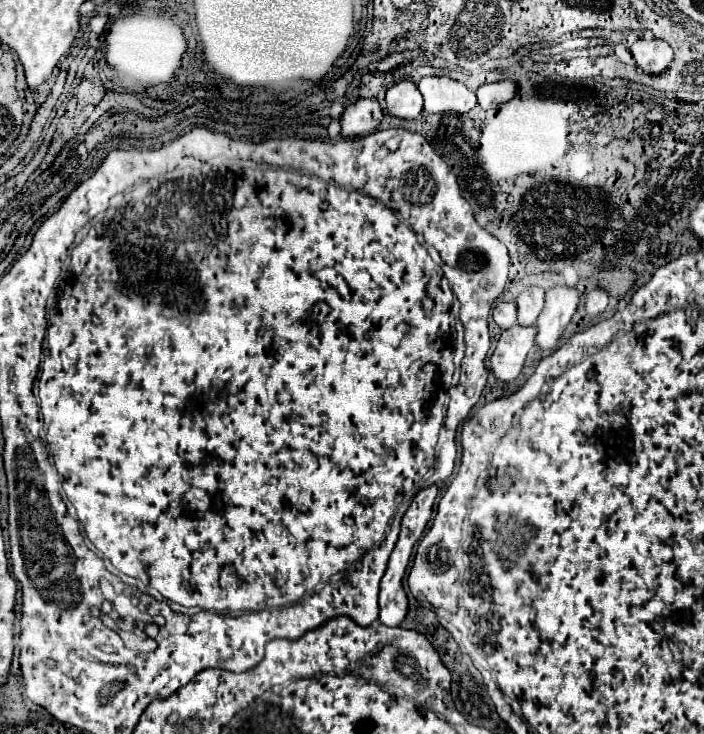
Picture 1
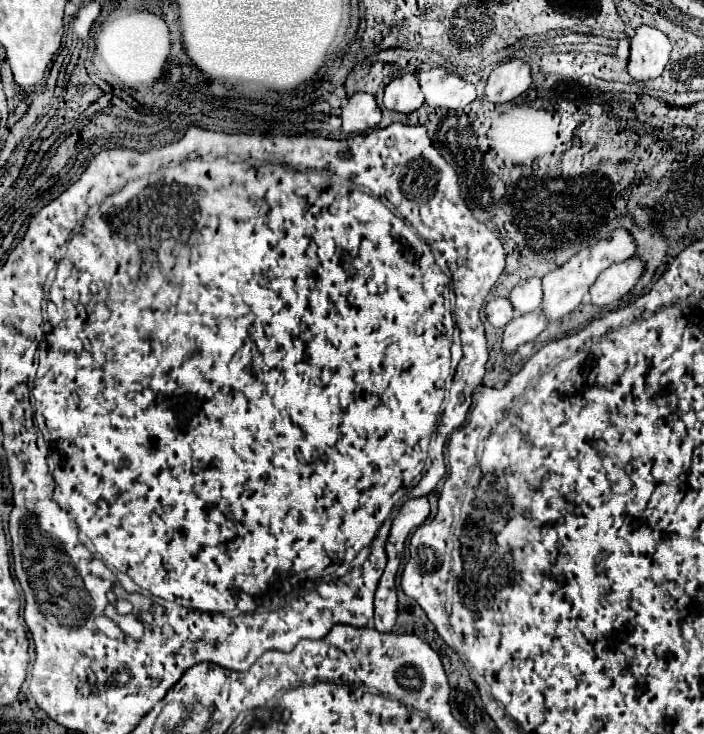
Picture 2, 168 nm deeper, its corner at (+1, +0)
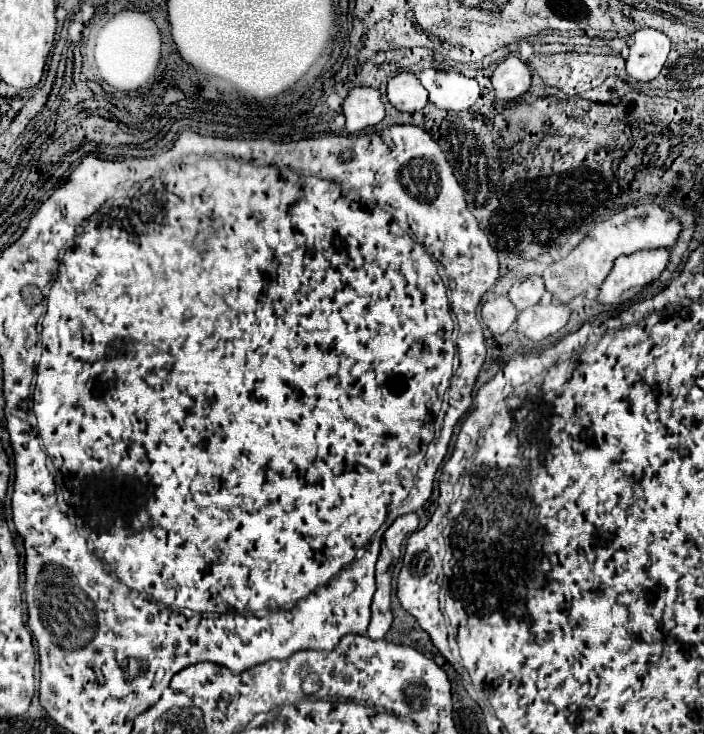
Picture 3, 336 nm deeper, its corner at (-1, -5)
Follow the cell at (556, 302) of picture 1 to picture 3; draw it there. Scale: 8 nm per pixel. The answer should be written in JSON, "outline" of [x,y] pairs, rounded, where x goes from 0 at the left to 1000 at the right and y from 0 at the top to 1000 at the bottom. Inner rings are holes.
{"outline":[[[906,278],[892,281],[881,289],[875,289],[869,297],[847,305],[832,324],[798,354],[781,360],[773,368],[773,384],[776,395],[784,398],[787,409],[798,409],[810,414],[821,401],[832,398],[835,390],[852,390],[861,376],[866,373],[872,354],[884,346],[898,346],[918,338],[940,338],[960,332],[963,322],[969,316],[969,305],[963,297],[957,297],[949,286],[943,286],[935,278]]]}

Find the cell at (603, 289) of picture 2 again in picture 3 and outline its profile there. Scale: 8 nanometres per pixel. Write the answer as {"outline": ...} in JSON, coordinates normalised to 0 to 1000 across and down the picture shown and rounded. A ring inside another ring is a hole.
{"outline":[[[952,338],[906,341],[892,349],[881,349],[852,392],[849,411],[881,414],[909,401],[923,384],[935,381],[952,354]]]}

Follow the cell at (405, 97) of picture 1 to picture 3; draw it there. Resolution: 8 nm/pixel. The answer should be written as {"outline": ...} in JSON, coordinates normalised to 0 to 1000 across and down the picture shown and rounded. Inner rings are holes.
{"outline":[[[568,98],[551,112],[551,136],[563,150],[591,153],[605,144],[608,131],[585,98]]]}

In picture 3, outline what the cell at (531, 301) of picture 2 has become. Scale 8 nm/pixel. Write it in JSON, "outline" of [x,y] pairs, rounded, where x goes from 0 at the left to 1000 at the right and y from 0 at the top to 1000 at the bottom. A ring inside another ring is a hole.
{"outline":[[[750,376],[747,381],[736,381],[724,392],[722,403],[730,411],[730,417],[736,420],[736,425],[741,425],[741,422],[764,414],[767,406],[770,406],[770,401],[773,401],[773,395],[776,392],[773,392],[770,376]]]}

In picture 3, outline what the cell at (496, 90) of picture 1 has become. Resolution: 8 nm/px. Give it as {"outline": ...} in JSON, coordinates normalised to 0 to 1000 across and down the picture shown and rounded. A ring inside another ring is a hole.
{"outline":[[[722,76],[710,84],[699,101],[705,134],[727,139],[753,120],[753,93],[736,76]]]}

